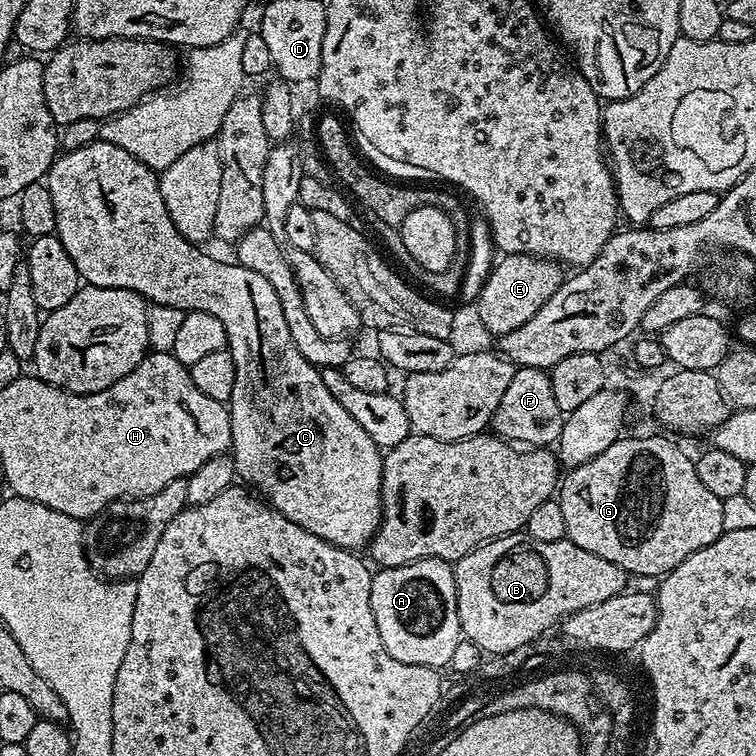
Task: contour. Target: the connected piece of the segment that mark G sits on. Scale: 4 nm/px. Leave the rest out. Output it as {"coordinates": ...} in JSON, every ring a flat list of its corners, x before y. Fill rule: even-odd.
{"coordinates":[[667,435,628,436,618,439,610,450,602,450,598,458,571,469,558,488,562,514,566,518,567,539,582,550,622,566,622,570,636,576,663,578,674,566,686,562,690,554,710,546,724,533,722,506,719,500,698,478,695,459,687,456]]}

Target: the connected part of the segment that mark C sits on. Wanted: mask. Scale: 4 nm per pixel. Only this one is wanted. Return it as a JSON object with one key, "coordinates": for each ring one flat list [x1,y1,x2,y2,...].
{"coordinates":[[99,139,73,152,64,152,59,158,53,160,52,166,48,170,46,183,54,198,55,235,60,237,62,246,66,246,66,254,70,254,74,266,80,272,80,279,85,285,93,288,125,288,131,292,137,292,138,295,144,297,145,301,161,308,179,308,184,312,214,314,214,318,218,318,218,322,222,322,228,339,226,350,234,358,234,394,230,401,232,417,230,455,236,464,237,477,245,485,251,486,253,489,256,487,255,491,267,503,278,509,286,518,290,518,290,522,298,522,298,526,302,526,302,530,310,530,310,534,339,548,360,550,363,544,364,547,371,545,372,535,380,527,380,487,382,486,382,466,384,465,382,450,370,438,370,434,366,434,366,430,362,430,362,426,358,426,358,422,354,422,354,418,350,418,350,414,346,414,346,410,342,410,340,403,334,399,334,394,330,394,330,390,326,390,326,382,322,382,320,369,306,358,302,358,298,346,294,346,294,338,290,338,290,326,286,326,286,314,282,314,282,302,278,302,278,294,274,294,274,286,270,286,270,282,260,280,258,284,260,288,240,288,242,272,235,263,227,264,224,260,215,260,214,257,207,256,200,249,203,247,187,240,174,226,174,222,166,210,166,202,162,202,157,173,153,169,147,168,138,158,134,158,134,154,122,150,122,146,114,146,110,142]]}

